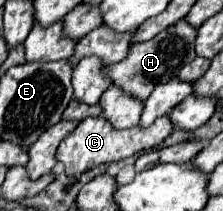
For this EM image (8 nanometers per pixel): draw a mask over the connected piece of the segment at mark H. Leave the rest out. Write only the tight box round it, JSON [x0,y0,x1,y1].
[103,20,197,102]

